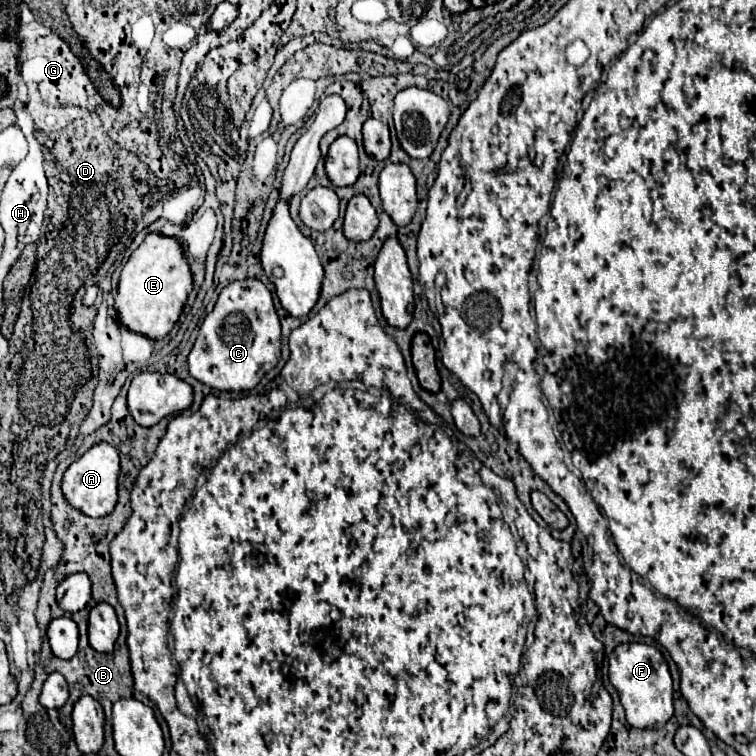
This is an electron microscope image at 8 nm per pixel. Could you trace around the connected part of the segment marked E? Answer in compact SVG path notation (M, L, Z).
M148 234L144 242L132 252L126 266L120 272L120 286L114 296L116 318L128 330L162 340L178 322L184 302L192 290L192 272L182 256L182 248L176 238L162 234Z

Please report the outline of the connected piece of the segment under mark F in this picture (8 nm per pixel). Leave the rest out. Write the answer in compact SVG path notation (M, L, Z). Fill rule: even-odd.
M620 644L608 658L608 678L620 694L626 720L634 728L664 728L672 718L672 676L662 652L650 644Z

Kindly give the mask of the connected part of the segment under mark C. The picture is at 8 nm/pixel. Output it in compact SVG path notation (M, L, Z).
M246 278L228 284L220 292L214 310L202 322L198 338L188 354L188 372L198 382L220 392L244 392L252 390L262 380L262 376L278 364L278 358L280 358L280 320L274 310L272 294L260 280Z

